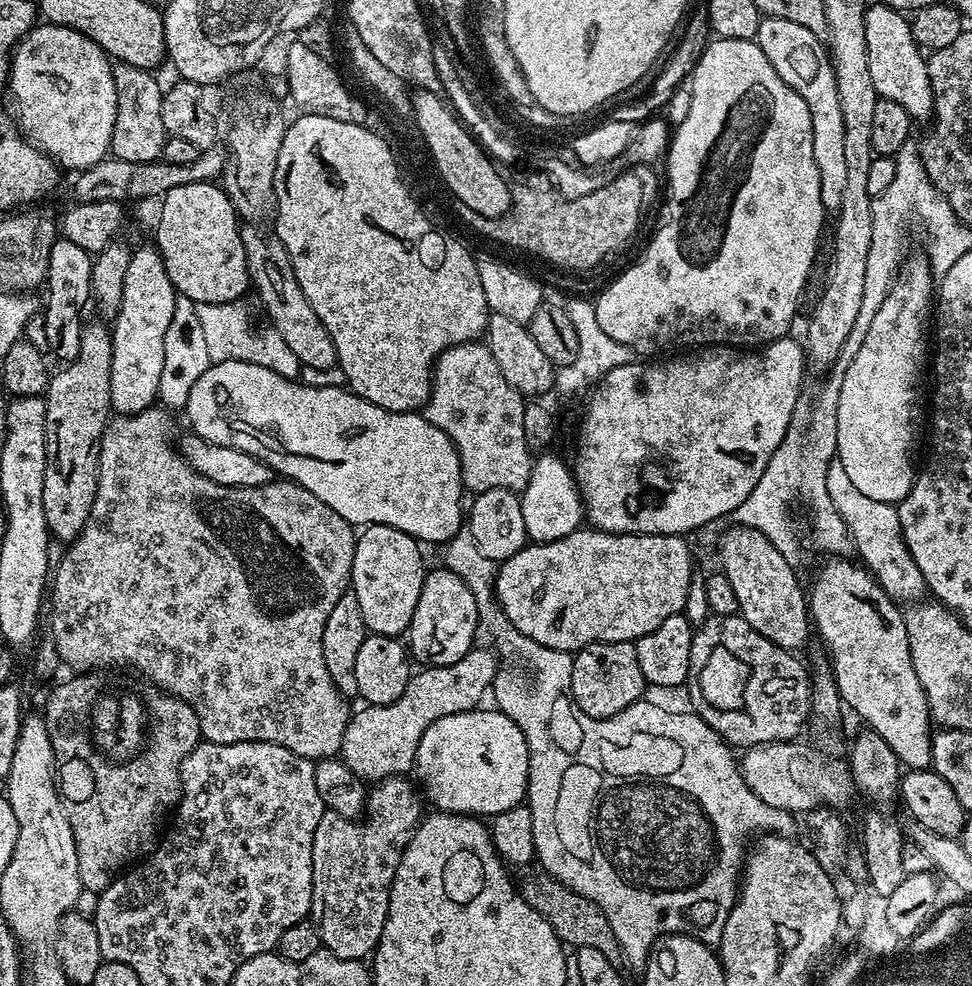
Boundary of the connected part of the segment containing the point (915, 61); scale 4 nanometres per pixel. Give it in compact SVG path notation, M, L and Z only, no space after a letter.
M872 2L865 11L864 21L866 22L866 50L870 62L870 79L874 82L877 97L898 102L898 106L902 106L902 110L906 110L906 114L911 116L913 121L927 121L932 115L932 87L928 77L928 62L925 53L912 36L909 17L903 11L886 6L882 2Z

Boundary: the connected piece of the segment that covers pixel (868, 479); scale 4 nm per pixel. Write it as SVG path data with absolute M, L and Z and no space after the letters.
M923 259L912 260L901 267L897 277L892 281L891 288L888 289L888 297L878 306L878 314L874 314L874 322L870 322L870 330L866 330L866 338L862 342L858 354L850 362L846 374L842 378L842 390L838 394L838 438L836 439L836 454L838 462L846 469L846 475L850 482L854 482L855 488L869 498L874 498L877 502L899 505L901 500L910 494L912 483L916 481L918 475L918 460L916 464L916 435L920 432L920 379L924 376L924 367L930 364L930 317L934 312L934 277L932 269L928 267Z

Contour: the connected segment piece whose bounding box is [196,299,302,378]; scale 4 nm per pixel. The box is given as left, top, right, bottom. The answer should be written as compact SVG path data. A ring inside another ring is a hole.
M243 299L222 302L221 304L197 304L198 319L210 353L213 364L227 360L241 360L250 362L254 366L266 366L266 370L274 370L274 374L282 374L289 378L299 377L302 365L298 358L294 358L294 350L286 346L282 334L278 334L270 326L264 326L259 332L252 325L252 316L244 305Z

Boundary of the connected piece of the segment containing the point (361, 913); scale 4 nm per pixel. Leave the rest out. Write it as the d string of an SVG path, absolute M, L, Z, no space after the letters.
M390 776L386 780L375 781L371 785L370 791L366 796L366 811L362 818L347 820L342 818L336 812L324 811L322 818L318 822L318 826L314 830L314 842L312 843L312 869L314 870L314 882L312 883L312 911L310 919L312 925L318 930L318 938L321 945L327 951L333 952L338 958L346 958L347 960L363 961L365 958L371 957L375 952L377 944L380 942L382 934L382 926L386 922L386 914L390 906L390 886L394 882L394 874L398 870L398 862L402 858L402 854L406 850L406 846L410 842L412 832L422 819L422 811L420 812L420 802L422 803L421 793L418 791L417 785L411 779L404 776Z

